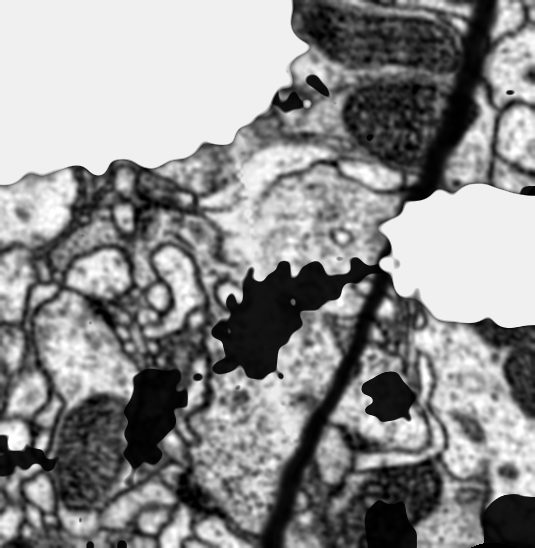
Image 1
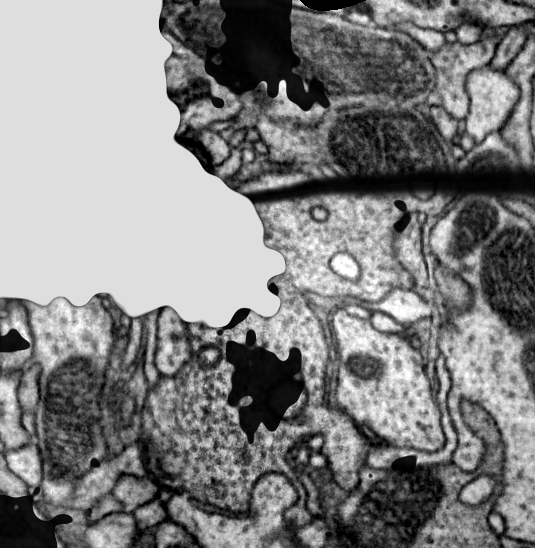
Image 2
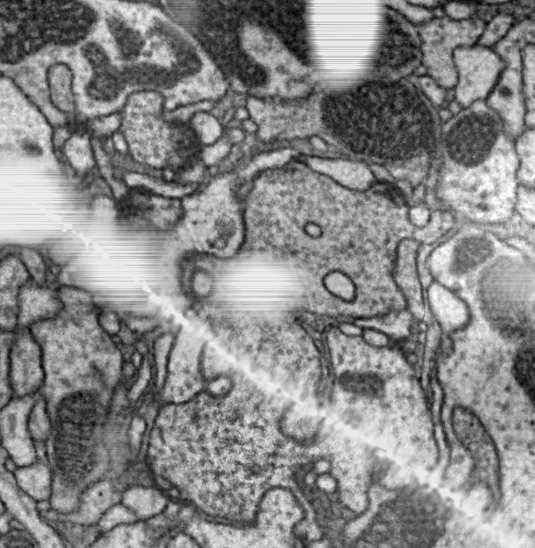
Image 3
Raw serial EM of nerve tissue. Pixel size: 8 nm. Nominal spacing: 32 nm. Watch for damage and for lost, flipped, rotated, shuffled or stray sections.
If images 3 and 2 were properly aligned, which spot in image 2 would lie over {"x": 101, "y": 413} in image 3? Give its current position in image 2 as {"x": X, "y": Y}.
{"x": 91, "y": 386}

